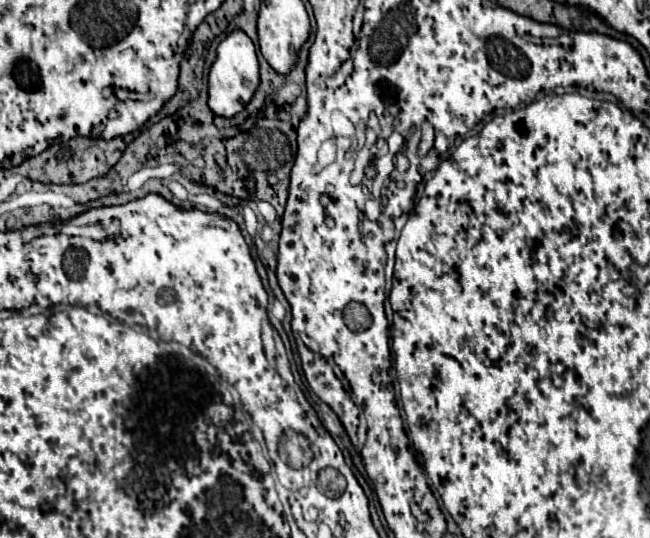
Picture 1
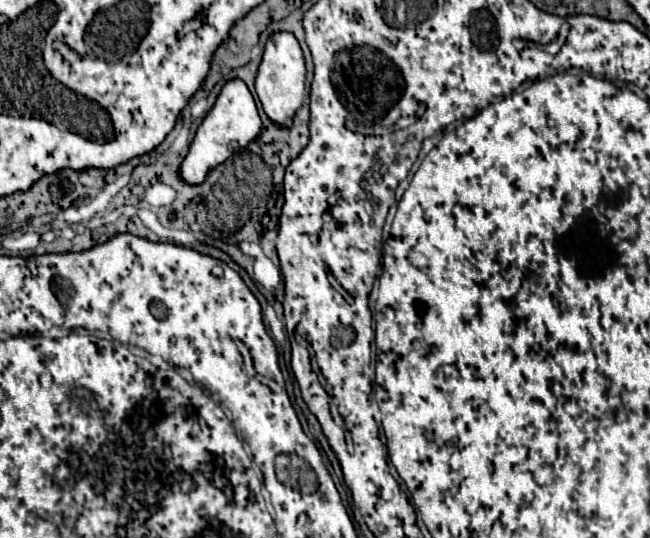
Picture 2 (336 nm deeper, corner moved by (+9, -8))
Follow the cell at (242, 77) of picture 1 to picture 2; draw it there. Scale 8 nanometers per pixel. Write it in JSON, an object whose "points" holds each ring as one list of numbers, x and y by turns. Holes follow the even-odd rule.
{"points":[[241,79,227,81,223,85,219,97,215,99,215,105,211,107,211,111,199,125,199,129,193,137,193,143,189,147,189,153,181,165,179,175,183,177,183,181,187,181,191,185,201,183,209,169,223,163,233,153,233,145,237,145,237,147,249,145,259,135,259,131,261,131,261,117,259,117,259,111,257,111,257,105,255,105,255,99,253,99,249,87]]}

